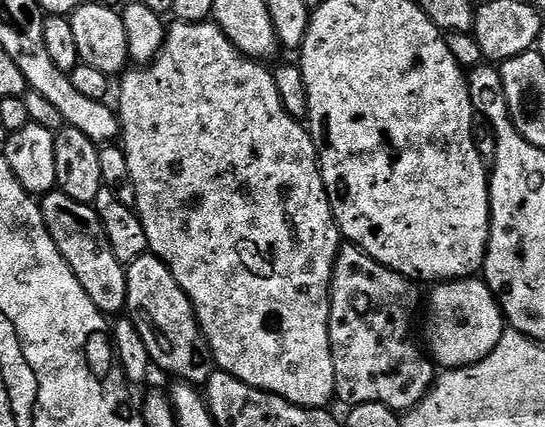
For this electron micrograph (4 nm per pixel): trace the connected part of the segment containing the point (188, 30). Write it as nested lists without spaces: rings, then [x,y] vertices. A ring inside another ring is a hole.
[[[210,19],[175,20],[173,24],[167,28],[162,50],[154,60],[149,65],[127,68],[121,74],[122,82],[116,85],[120,145],[126,151],[130,183],[134,187],[134,205],[142,221],[144,235],[148,235],[149,252],[170,268],[176,283],[180,283],[193,303],[198,326],[214,354],[215,366],[221,372],[230,373],[257,389],[280,395],[293,405],[305,409],[326,409],[329,401],[335,400],[336,367],[332,363],[330,346],[330,280],[334,274],[334,260],[338,258],[340,230],[326,194],[326,184],[322,181],[314,140],[310,137],[309,128],[299,118],[284,111],[273,72],[263,62],[244,56],[226,38],[218,24]]]

